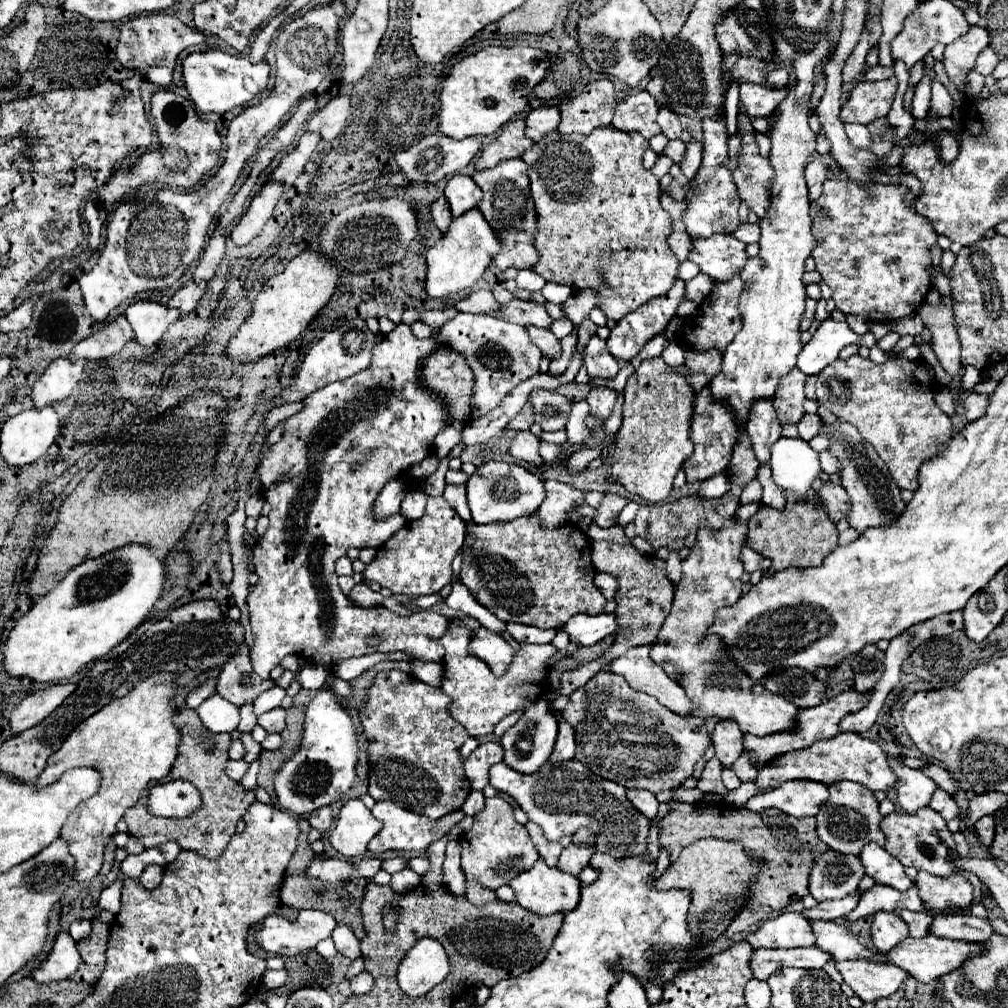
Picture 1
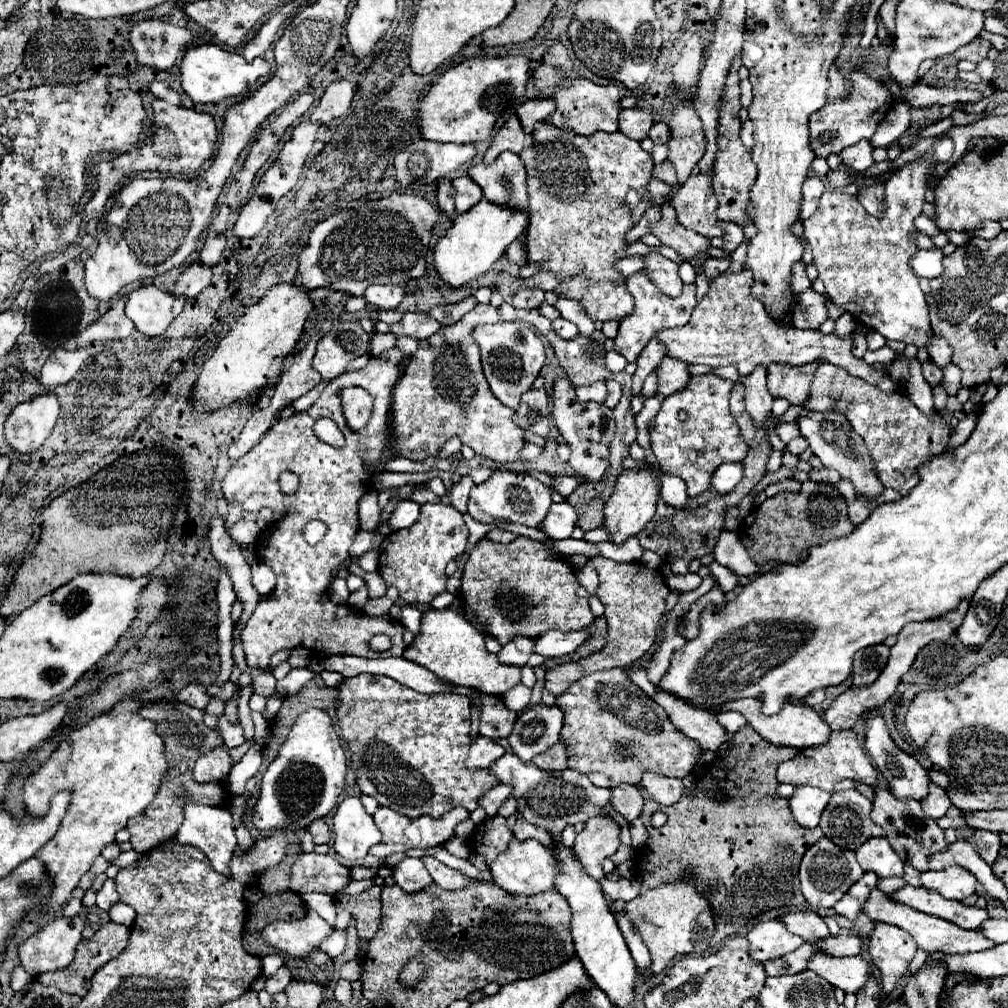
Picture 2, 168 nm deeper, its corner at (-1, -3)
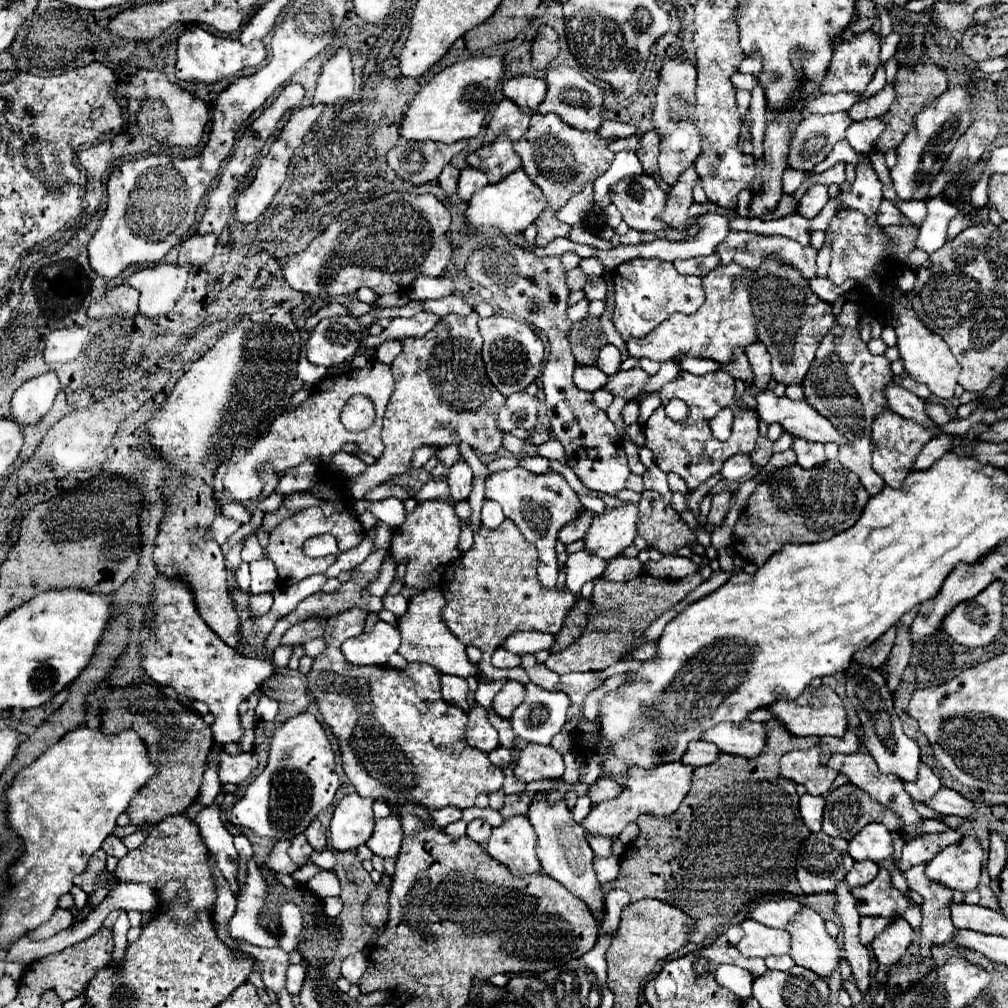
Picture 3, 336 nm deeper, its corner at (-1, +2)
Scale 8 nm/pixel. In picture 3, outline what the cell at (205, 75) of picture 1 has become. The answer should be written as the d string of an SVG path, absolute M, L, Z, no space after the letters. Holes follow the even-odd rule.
M195 28L195 30L189 30L179 36L175 74L179 80L215 84L219 80L225 80L225 78L237 74L239 70L243 70L247 66L259 66L261 62L265 62L265 58L267 58L267 50L263 48L261 42L257 46L243 46L239 40L219 38L219 36L209 34L203 28Z

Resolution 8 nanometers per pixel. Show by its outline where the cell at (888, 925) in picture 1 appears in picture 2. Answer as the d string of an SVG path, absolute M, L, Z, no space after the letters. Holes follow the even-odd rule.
M883 923L875 925L869 937L869 955L881 971L881 989L885 995L905 977L915 949L915 941L911 941L911 935L903 933L903 929Z

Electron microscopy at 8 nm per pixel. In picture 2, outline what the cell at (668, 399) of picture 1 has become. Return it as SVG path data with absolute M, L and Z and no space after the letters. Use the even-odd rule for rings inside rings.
M645 465L639 471L627 469L623 471L623 475L619 477L613 495L605 501L605 519L603 519L603 527L609 531L611 535L611 543L615 545L623 545L629 537L635 537L639 531L643 531L647 527L647 521L651 521L651 517L655 515L655 503L659 497L659 473L655 467Z

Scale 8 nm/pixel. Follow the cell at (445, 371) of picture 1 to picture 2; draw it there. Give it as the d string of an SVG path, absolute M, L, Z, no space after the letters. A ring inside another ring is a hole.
M479 303L455 325L441 327L435 335L419 341L419 349L409 357L393 389L389 431L395 455L425 461L433 457L449 437L459 437L461 443L485 459L501 463L519 459L519 451L525 445L525 431L513 423L513 411L491 393L481 369L479 345L475 345L471 337L477 325L497 321L499 309Z

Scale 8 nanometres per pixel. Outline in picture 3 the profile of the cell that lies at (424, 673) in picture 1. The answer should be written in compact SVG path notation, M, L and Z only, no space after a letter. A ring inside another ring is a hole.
M431 590L431 592L421 592L415 598L409 600L409 610L407 616L399 618L399 632L403 636L401 646L399 646L399 654L405 656L409 662L423 662L429 664L433 668L437 668L441 674L455 674L461 678L469 678L475 676L479 682L489 682L485 678L485 674L481 672L479 664L473 664L467 656L467 646L457 640L457 636L447 628L447 624L443 622L441 614L445 608L445 596L439 590Z

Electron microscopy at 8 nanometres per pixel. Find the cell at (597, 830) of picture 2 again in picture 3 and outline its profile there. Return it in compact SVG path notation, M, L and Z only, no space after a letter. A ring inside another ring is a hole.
M665 762L653 770L645 770L639 766L631 768L627 774L629 776L627 786L621 792L621 796L617 796L615 800L597 804L589 812L589 816L581 822L585 834L587 836L607 836L607 838L611 838L611 842L615 842L617 836L623 832L623 828L629 822L637 820L637 816L641 812L649 812L649 814L657 814L657 816L673 814L691 788L691 774L693 774L693 768L685 766L681 762Z

